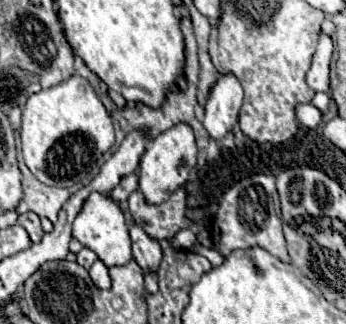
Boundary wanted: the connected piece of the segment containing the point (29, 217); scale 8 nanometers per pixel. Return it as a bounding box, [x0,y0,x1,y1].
[18,212,44,244]

